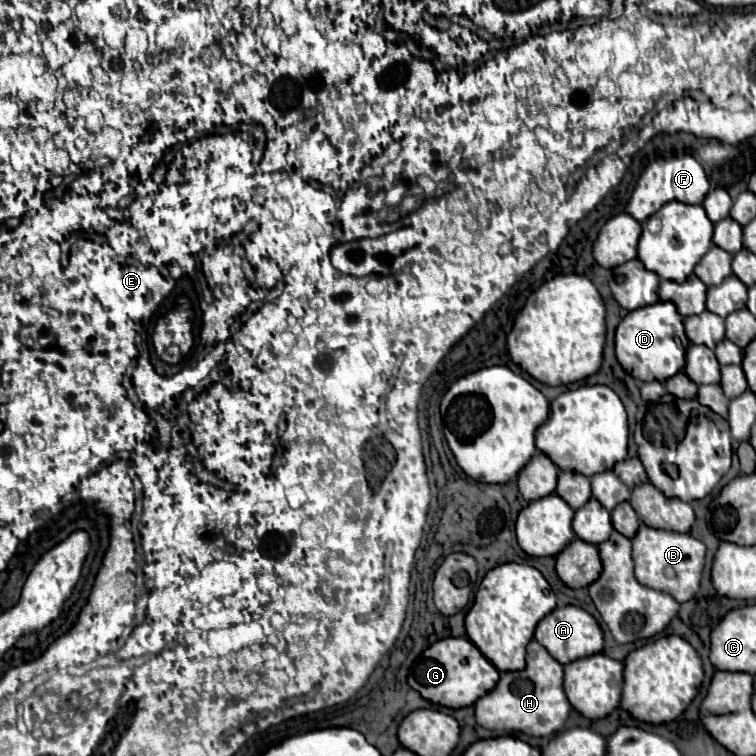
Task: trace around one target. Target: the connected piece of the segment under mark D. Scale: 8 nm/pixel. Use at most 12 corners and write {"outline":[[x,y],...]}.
{"outline":[[674,304],[636,308],[616,358],[642,382],[684,368],[690,340]]}

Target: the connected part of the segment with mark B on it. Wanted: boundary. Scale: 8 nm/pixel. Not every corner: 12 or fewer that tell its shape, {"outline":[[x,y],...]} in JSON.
{"outline":[[642,524],[636,580],[680,604],[700,590],[704,542]]}

